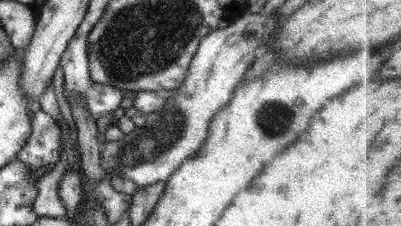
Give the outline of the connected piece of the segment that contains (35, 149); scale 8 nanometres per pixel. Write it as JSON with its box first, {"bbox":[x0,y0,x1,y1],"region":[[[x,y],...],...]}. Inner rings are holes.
{"bbox":[17,111,61,172],"region":[[[38,111],[31,116],[32,135],[19,151],[17,159],[31,172],[45,172],[47,166],[53,169],[61,160],[61,130],[57,120],[49,112]]]}

